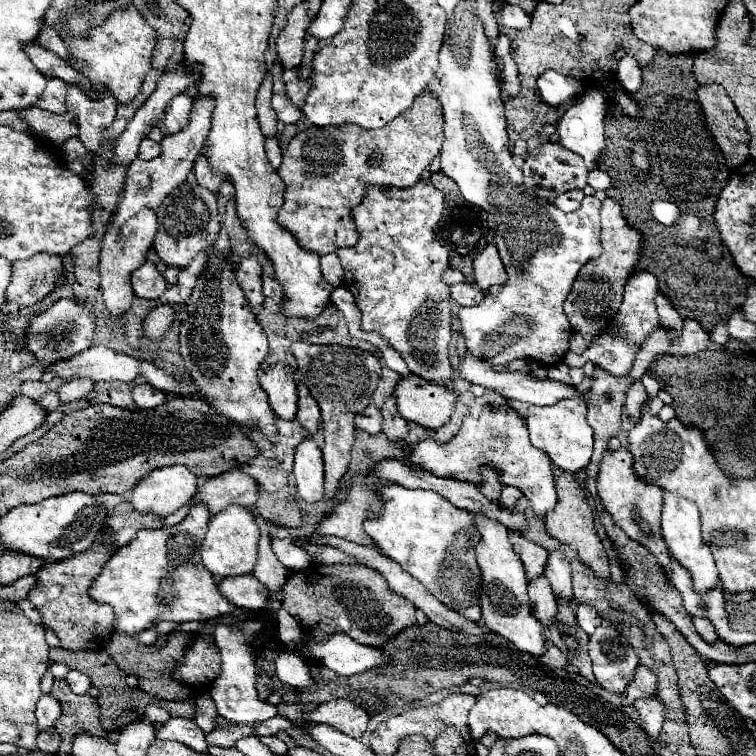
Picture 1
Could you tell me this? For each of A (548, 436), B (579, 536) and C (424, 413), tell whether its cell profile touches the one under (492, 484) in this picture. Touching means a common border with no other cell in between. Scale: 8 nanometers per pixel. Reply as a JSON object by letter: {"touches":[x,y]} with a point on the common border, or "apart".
{"A":"apart","B":"apart","C":"apart"}

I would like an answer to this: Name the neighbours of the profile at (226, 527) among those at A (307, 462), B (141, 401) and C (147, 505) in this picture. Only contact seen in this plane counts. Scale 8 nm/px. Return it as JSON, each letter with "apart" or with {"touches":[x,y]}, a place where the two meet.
{"A":"apart","B":"apart","C":"apart"}

